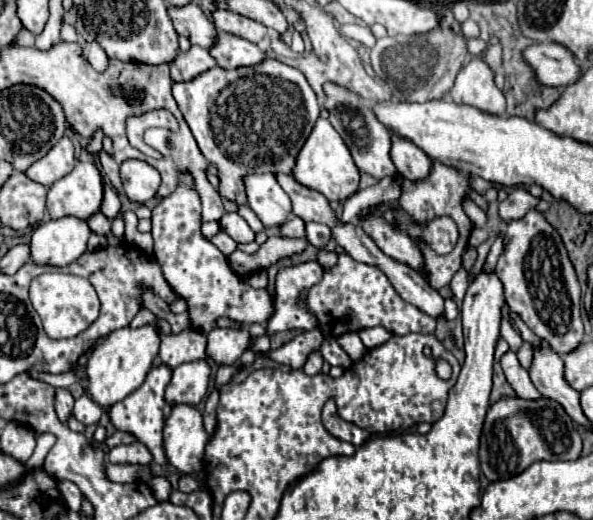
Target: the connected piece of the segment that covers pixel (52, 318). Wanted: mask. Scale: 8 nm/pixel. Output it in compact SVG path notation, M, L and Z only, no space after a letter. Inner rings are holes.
M43 273L31 281L31 303L43 321L43 329L51 339L67 339L85 331L99 315L100 301L93 285L77 275Z

